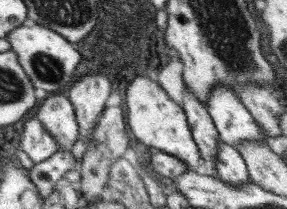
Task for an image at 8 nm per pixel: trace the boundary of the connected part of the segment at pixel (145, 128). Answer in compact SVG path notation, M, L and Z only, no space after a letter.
M135 77L125 91L125 121L129 126L129 131L133 133L133 137L146 145L152 151L159 151L173 155L177 159L181 159L187 164L187 171L195 171L197 169L197 161L199 161L199 150L189 129L183 109L177 103L170 101L166 94L157 85L157 81L149 79L149 77Z

